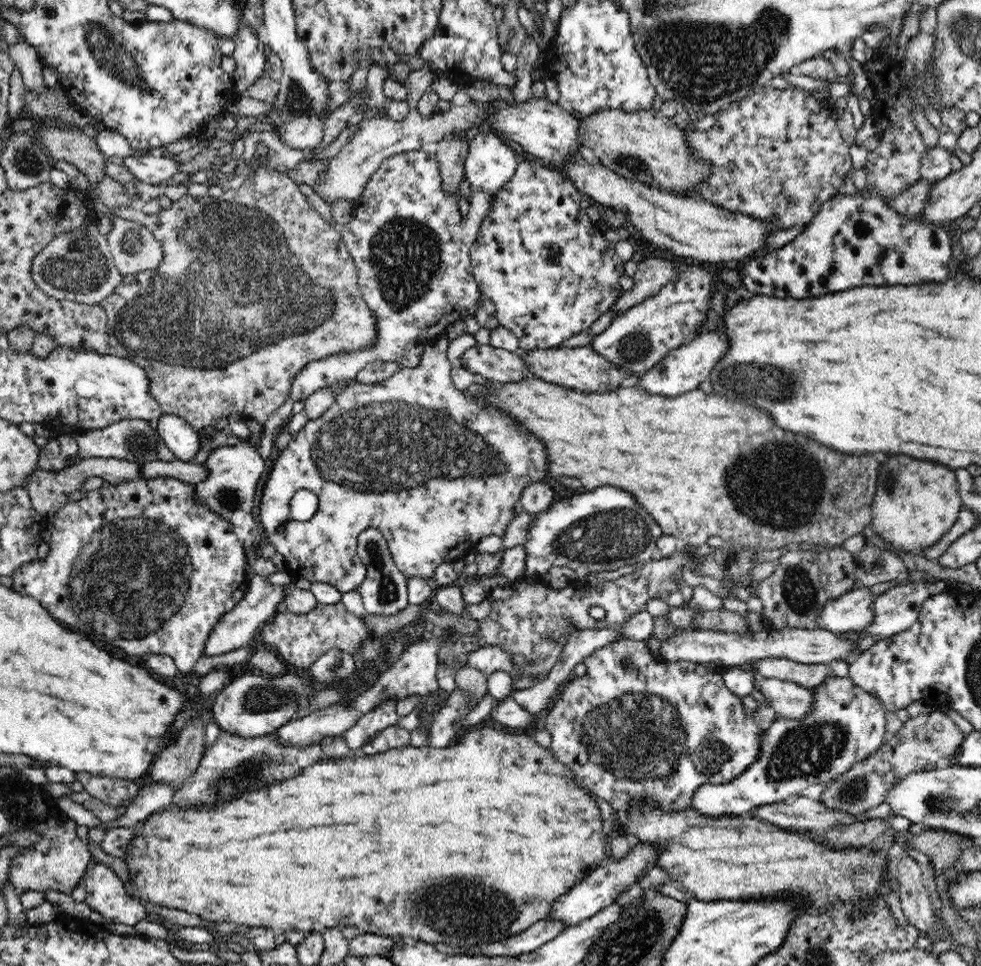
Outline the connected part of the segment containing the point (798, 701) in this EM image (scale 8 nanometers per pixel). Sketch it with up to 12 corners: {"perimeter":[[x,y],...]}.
{"perimeter":[[758,674],[754,685],[778,717],[803,721],[811,689]]}

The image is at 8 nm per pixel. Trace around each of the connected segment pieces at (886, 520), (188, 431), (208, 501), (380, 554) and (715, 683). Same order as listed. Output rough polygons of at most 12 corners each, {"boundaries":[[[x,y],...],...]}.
{"boundaries":[[[887,455],[871,526],[920,552],[964,508],[954,470]],[[162,413],[159,437],[181,461],[200,451],[203,432]],[[246,441],[214,449],[196,499],[255,548],[252,516],[269,462]],[[366,530],[357,555],[358,588],[367,614],[408,606],[407,578],[378,530]],[[645,641],[583,660],[557,758],[619,814],[678,813],[764,754],[724,676]]]}

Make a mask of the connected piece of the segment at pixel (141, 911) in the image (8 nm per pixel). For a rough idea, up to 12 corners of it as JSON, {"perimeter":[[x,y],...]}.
{"perimeter":[[110,867],[86,872],[84,902],[109,922],[134,927],[149,912]]}

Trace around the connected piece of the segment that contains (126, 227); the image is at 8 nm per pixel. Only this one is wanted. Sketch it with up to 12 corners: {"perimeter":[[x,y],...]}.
{"perimeter":[[113,218],[107,244],[124,277],[163,259],[150,230]]}

